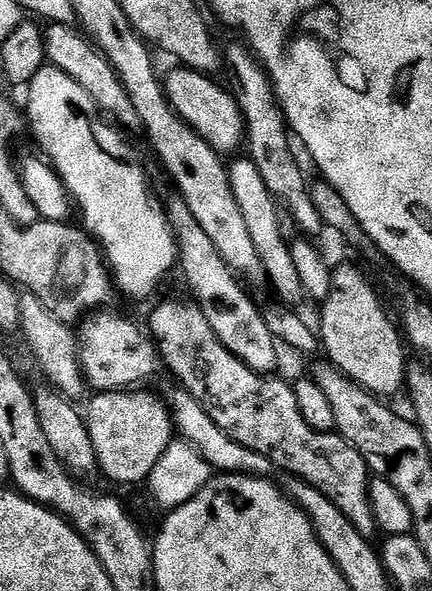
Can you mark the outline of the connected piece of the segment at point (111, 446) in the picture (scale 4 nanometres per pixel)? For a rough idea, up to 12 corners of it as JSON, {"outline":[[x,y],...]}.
{"outline":[[97,392],[84,409],[97,462],[143,484],[176,437],[163,401]]}

